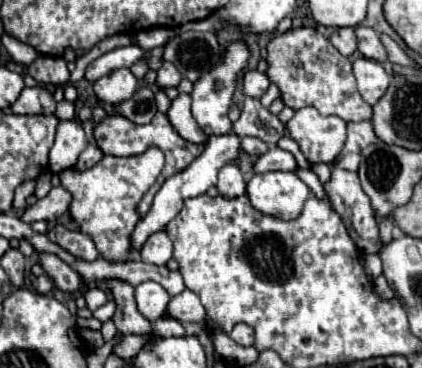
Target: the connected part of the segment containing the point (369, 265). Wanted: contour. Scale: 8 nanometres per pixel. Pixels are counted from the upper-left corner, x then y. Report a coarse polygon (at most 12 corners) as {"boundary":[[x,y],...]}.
{"boundary":[[378,255],[364,257],[364,271],[370,279],[382,273]]}

